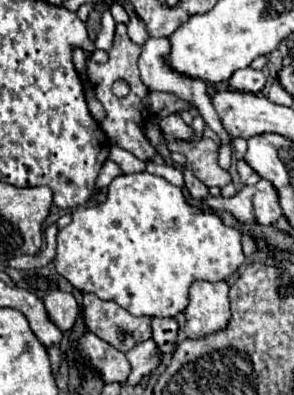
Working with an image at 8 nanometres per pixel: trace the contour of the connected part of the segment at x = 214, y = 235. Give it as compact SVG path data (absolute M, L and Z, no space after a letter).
M147 171L119 175L109 185L103 205L73 209L71 223L57 235L57 255L53 259L57 271L81 293L95 293L103 301L115 301L131 315L149 317L175 317L185 311L187 291L195 279L227 281L243 261L241 233L237 229L227 227L215 213L191 205L181 187Z

